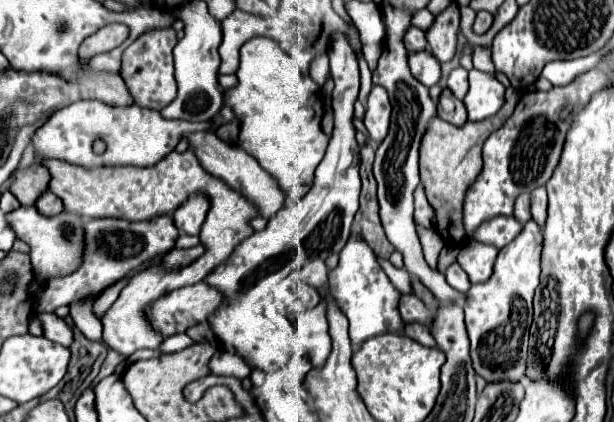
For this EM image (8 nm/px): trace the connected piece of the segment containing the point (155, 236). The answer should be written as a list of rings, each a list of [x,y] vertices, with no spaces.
[[[158,216],[146,222],[128,222],[116,218],[98,218],[84,222],[84,250],[82,262],[76,272],[60,278],[46,280],[44,294],[36,302],[36,312],[54,312],[60,306],[70,306],[74,302],[102,294],[106,288],[124,278],[130,270],[152,260],[158,254],[170,252],[176,244],[178,230],[172,216]]]

